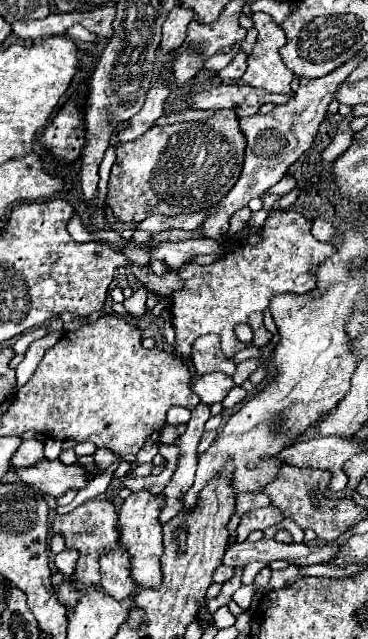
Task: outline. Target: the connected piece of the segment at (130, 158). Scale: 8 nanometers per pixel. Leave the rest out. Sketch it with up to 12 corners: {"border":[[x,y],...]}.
{"border":[[234,111],[118,143],[122,223],[214,207],[246,137]]}

